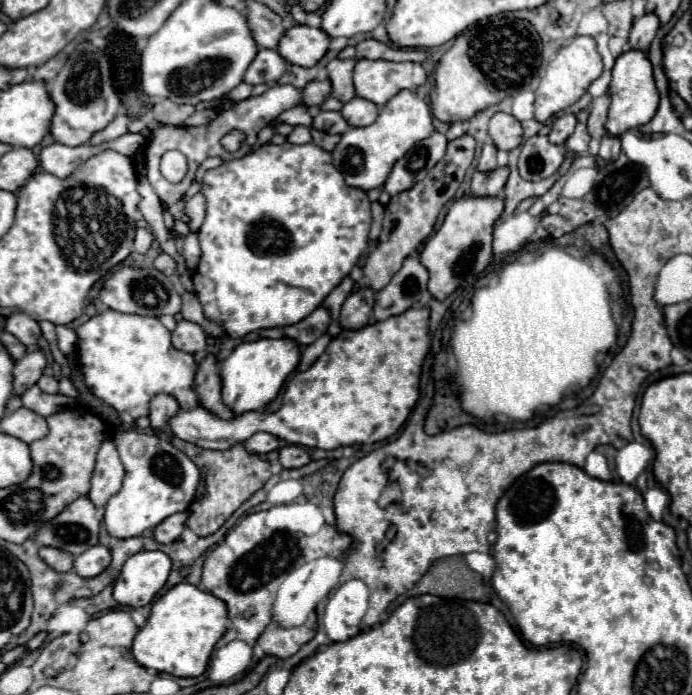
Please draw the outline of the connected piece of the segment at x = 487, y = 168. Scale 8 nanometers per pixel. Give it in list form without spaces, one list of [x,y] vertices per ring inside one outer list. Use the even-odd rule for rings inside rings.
[[[488,142],[484,148],[482,148],[482,154],[480,154],[480,160],[478,160],[478,170],[480,172],[492,172],[496,170],[496,146],[492,142]]]

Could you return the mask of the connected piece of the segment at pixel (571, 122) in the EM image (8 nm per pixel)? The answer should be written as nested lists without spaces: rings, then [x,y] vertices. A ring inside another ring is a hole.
[[[562,114],[560,118],[556,118],[554,120],[554,124],[552,124],[552,130],[550,130],[550,134],[548,134],[548,140],[552,142],[552,144],[564,144],[566,142],[566,138],[574,132],[574,128],[576,128],[576,116],[574,114]]]

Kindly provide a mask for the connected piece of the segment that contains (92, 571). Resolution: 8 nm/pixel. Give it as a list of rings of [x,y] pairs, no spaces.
[[[96,544],[74,558],[74,572],[82,578],[92,578],[104,572],[108,564],[110,564],[110,550],[102,544]]]

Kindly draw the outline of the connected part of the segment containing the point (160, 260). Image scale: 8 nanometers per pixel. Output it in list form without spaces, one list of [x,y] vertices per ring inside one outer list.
[[[160,252],[158,258],[152,262],[152,266],[158,270],[158,272],[164,272],[166,276],[172,276],[176,272],[176,262],[166,254],[166,252]]]

